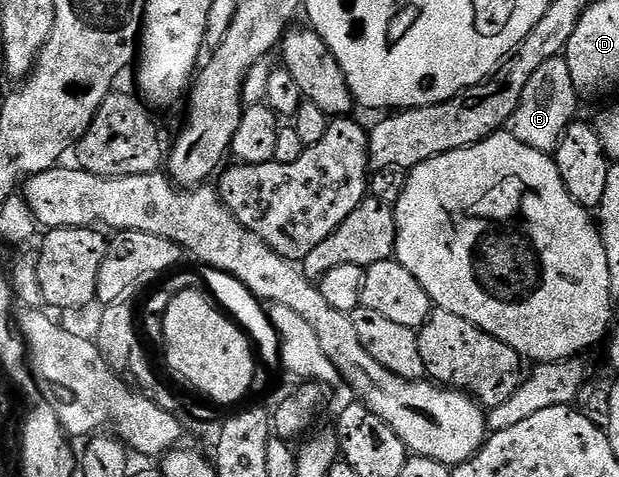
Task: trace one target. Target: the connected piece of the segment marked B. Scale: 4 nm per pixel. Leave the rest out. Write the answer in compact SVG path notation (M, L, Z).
M564 55L551 58L551 62L543 62L535 74L531 74L531 82L527 82L527 90L523 90L523 98L519 98L519 106L515 106L515 114L511 114L507 131L523 146L531 146L535 150L549 154L556 149L563 134L574 123L579 97L575 90L575 82L571 82L571 70L567 70Z

